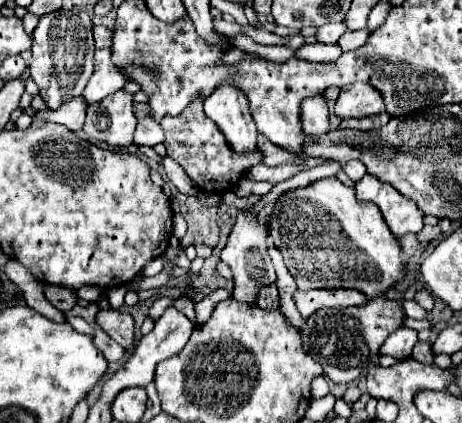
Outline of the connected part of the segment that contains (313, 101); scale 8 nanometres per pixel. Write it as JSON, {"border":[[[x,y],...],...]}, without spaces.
{"border":[[[310,96],[310,100],[302,100],[300,108],[302,130],[308,136],[322,136],[328,132],[328,106],[324,96]]]}

